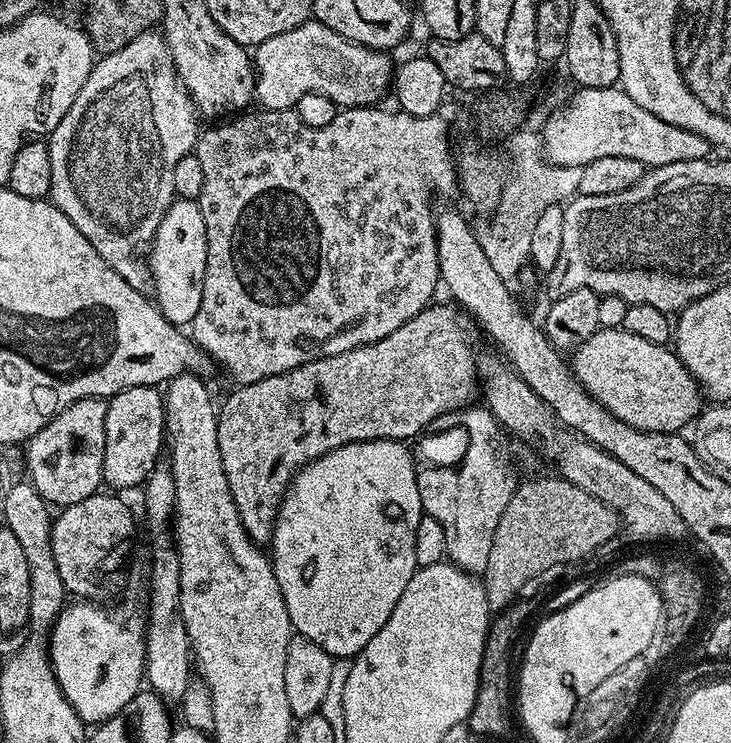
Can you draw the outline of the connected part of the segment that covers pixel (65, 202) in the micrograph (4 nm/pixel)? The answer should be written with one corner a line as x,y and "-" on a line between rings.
153,30
138,34
138,38
134,38
126,46
122,46
122,50
114,50
114,54
100,56
95,61
90,78
86,78
86,86
82,86
78,98
74,98
74,106
70,106
70,110
66,110
62,122
58,122
58,126
46,140
50,154
50,170
52,171
50,178
51,203
55,204
58,210
62,210
62,214
66,214
66,218
70,218
70,222
74,222
74,226
78,226
80,233
87,238
90,246
94,246
94,250
98,250
98,254
102,254
105,262
118,274
122,274
122,278
126,278
126,282
130,282
130,286
134,286
134,290
139,292
147,293
150,288
146,253
149,251
153,238
156,237
156,231
166,210
172,205
176,196
174,166
178,166
178,162
182,158
193,155
198,135
196,120
198,121
197,109
191,97
188,96
187,90
180,83
175,66
172,64
171,55
168,53
167,42
159,31

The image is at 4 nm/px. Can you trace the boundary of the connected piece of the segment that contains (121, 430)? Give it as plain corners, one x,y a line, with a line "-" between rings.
134,386
122,390
107,401
106,454
104,479
109,489
136,488
147,481
162,460
166,448
164,434
164,397
159,387

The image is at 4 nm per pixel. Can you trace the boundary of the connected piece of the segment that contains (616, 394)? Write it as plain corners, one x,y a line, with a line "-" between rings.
623,326
616,328
601,327
586,342
582,342
570,356
570,367
592,397
614,418
626,422
626,426
634,426
643,432
679,433
693,423
702,411
702,389
686,366
676,356
671,347
646,342
646,338
638,338
638,334
630,334

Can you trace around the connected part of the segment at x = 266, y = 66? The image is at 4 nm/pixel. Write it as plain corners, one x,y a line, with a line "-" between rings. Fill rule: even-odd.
310,18
294,30
274,34
274,38
255,45
255,103
269,112
287,112
295,109
302,94
322,94
341,109
379,105
394,80
394,63
388,56
387,51
350,42

